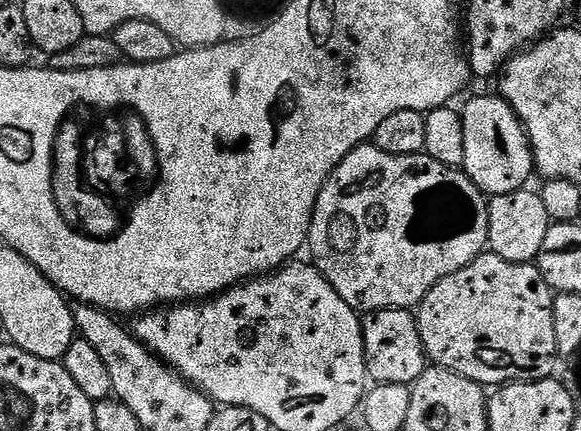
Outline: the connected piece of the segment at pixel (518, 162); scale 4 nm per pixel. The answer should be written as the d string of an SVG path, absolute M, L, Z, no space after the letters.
M472 98L460 110L466 156L463 171L486 196L525 189L534 178L534 159L528 133L504 98Z

